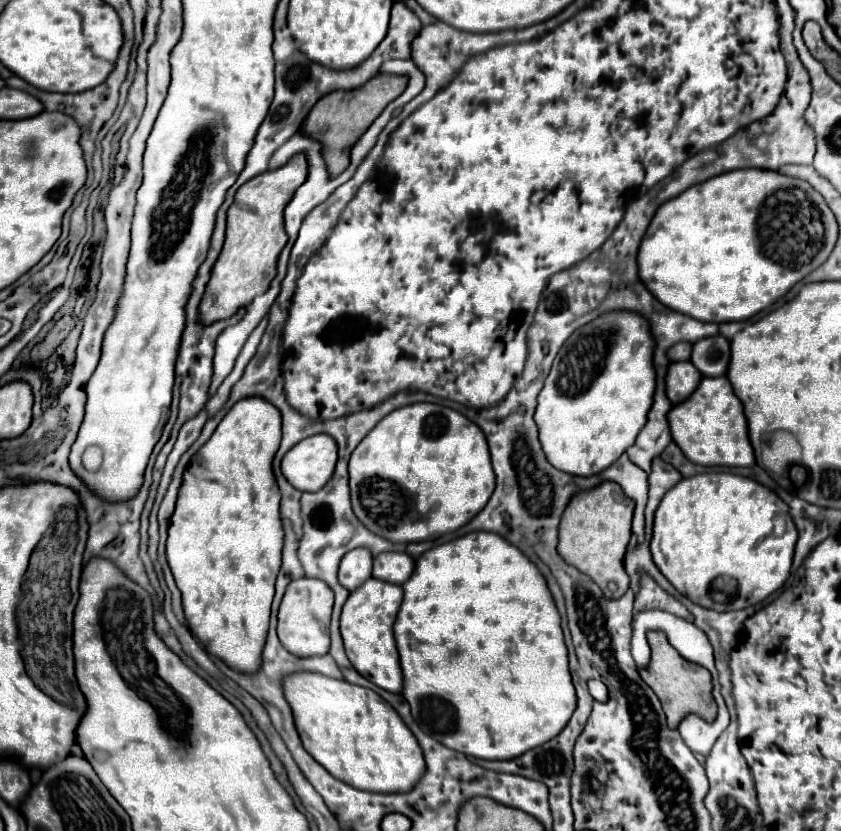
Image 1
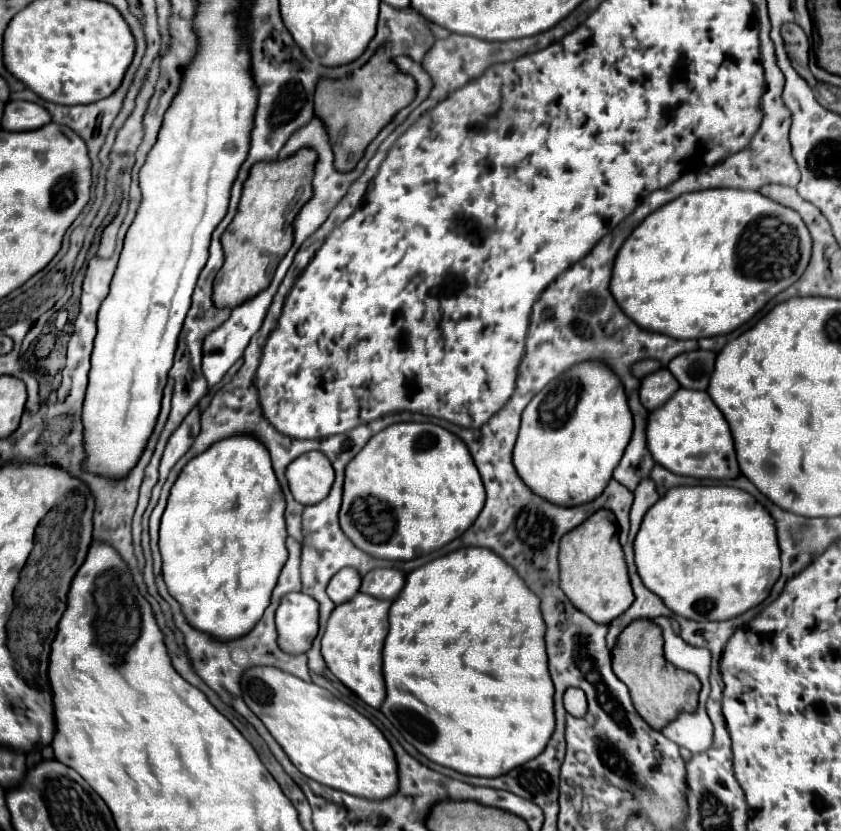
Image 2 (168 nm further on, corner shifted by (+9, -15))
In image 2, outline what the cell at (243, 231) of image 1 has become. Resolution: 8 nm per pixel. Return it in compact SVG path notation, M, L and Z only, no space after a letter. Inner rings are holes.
M303 147L287 159L261 161L251 167L249 177L243 185L243 195L237 207L237 215L221 237L223 251L225 251L225 263L219 269L215 283L213 283L213 301L217 303L217 307L237 307L249 297L263 291L271 283L275 267L279 265L281 257L289 251L293 243L293 219L297 217L301 207L313 197L311 181L315 173L315 163L317 163L317 153L309 147Z

